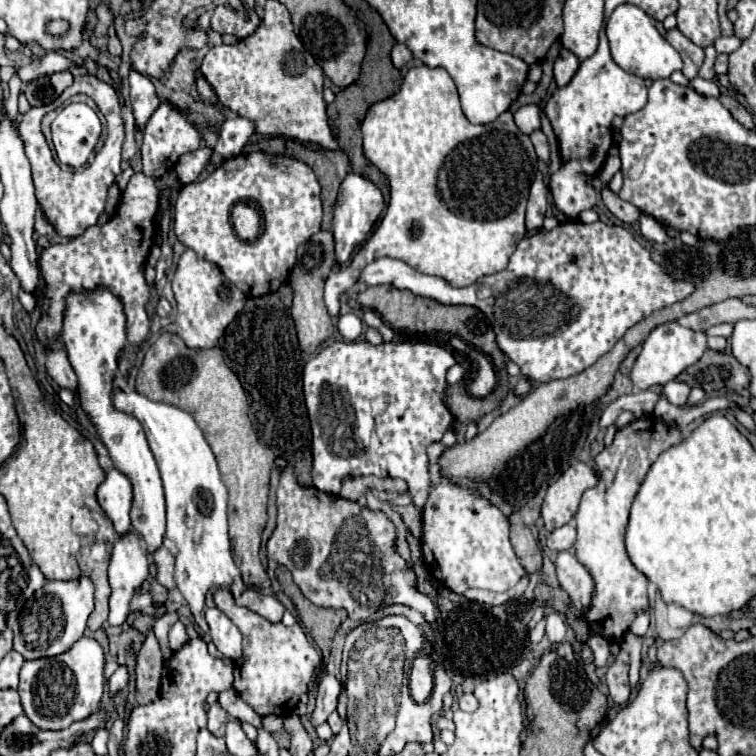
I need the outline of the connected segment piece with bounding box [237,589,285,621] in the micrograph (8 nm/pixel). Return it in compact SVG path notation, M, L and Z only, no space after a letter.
M245 589L243 595L237 599L239 605L263 615L269 621L281 621L285 607L281 605L281 601L275 595L261 595L253 589Z

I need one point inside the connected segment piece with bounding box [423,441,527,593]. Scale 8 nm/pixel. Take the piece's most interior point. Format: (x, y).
(466, 544)

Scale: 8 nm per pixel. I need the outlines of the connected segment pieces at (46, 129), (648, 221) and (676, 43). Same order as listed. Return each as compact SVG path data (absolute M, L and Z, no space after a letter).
M52 111L47 113L41 123L41 128L42 128L42 132L47 140L47 142L49 143L52 152L53 152L53 157L55 159L55 161L57 161L57 157L56 157L56 153L55 150L53 148L53 143L52 143L52 136L51 136L51 123L52 121L55 119L57 112L56 111Z
M641 217L641 233L655 241L655 243L669 243L669 241L675 241L675 237L671 237L653 217Z
M679 29L669 31L667 41L677 49L677 53L683 59L683 75L687 79L695 79L705 61L705 51L699 45L695 45L693 41L689 41Z

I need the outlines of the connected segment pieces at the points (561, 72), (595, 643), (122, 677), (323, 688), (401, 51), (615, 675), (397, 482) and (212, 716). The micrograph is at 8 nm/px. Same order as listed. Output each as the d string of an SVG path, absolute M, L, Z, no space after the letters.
M561 47L559 57L555 61L555 69L553 69L557 85L567 85L569 79L573 77L573 73L577 71L577 65L579 65L579 57L573 51L569 51L567 47Z
M591 633L589 639L587 639L587 645L593 651L593 659L595 659L595 665L597 667L603 667L603 665L609 663L609 645L611 643L603 635Z
M119 665L119 669L111 675L109 679L109 687L111 687L111 695L115 695L119 689L123 689L129 681L129 671L127 671L127 665Z
M327 673L321 679L319 689L317 689L317 705L315 705L315 711L311 715L313 725L327 721L327 717L337 709L337 699L339 699L341 689L343 689L343 683L335 675Z
M395 43L393 51L391 51L391 59L393 59L393 65L395 65L397 69L401 69L407 61L413 59L413 53L409 51L409 47L407 47L405 43Z
M619 651L611 665L607 667L607 685L609 693L615 699L615 703L625 705L631 697L631 685L629 685L629 655L625 651Z
M385 477L385 479L381 479L381 489L405 493L405 491L407 491L407 485L405 485L403 479L391 479L391 477Z
M213 703L207 711L207 729L213 733L213 735L223 735L225 733L225 725L227 725L227 711L219 705L219 703Z

